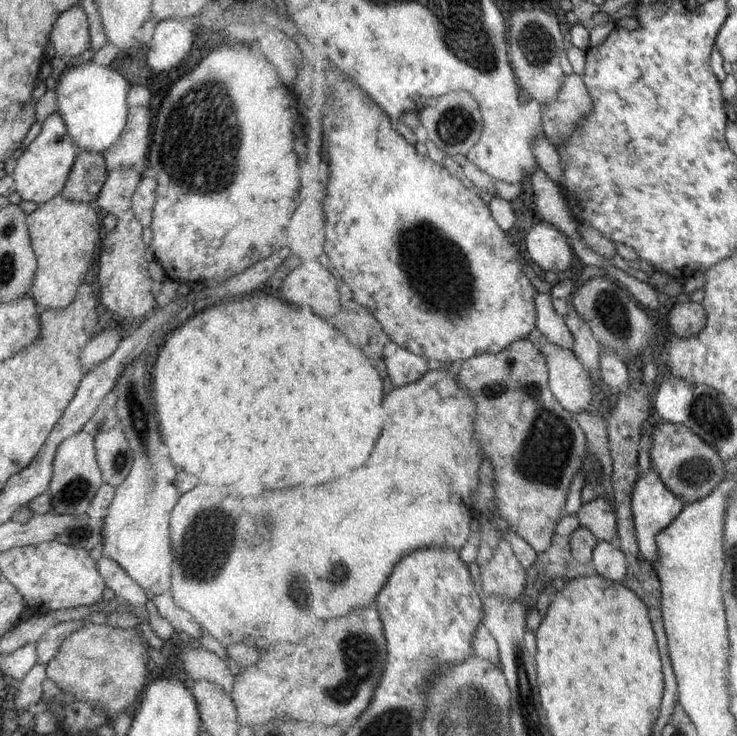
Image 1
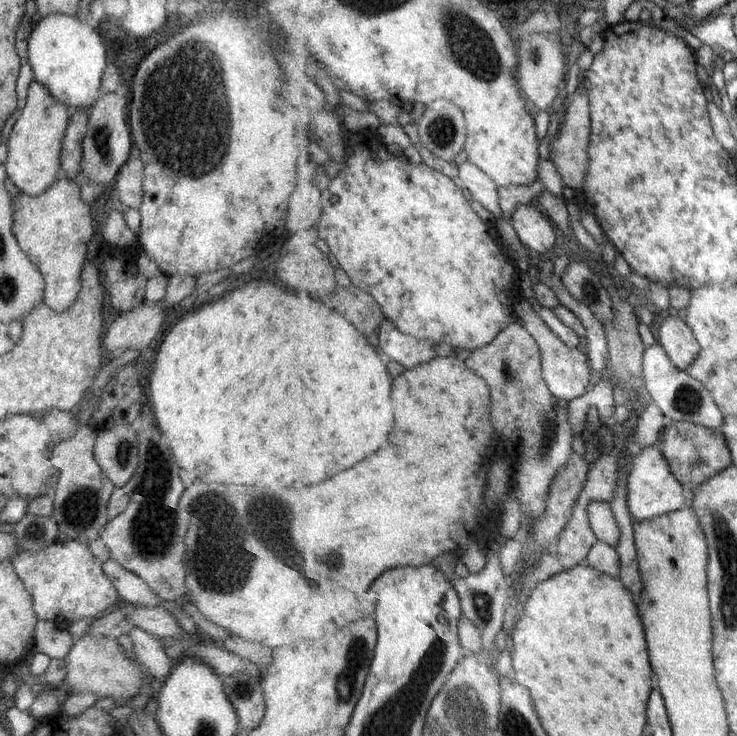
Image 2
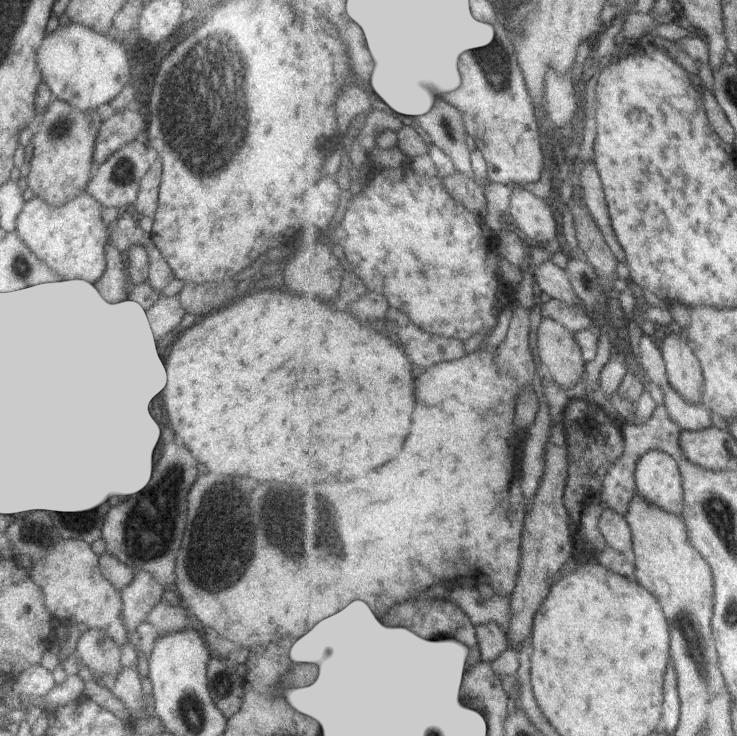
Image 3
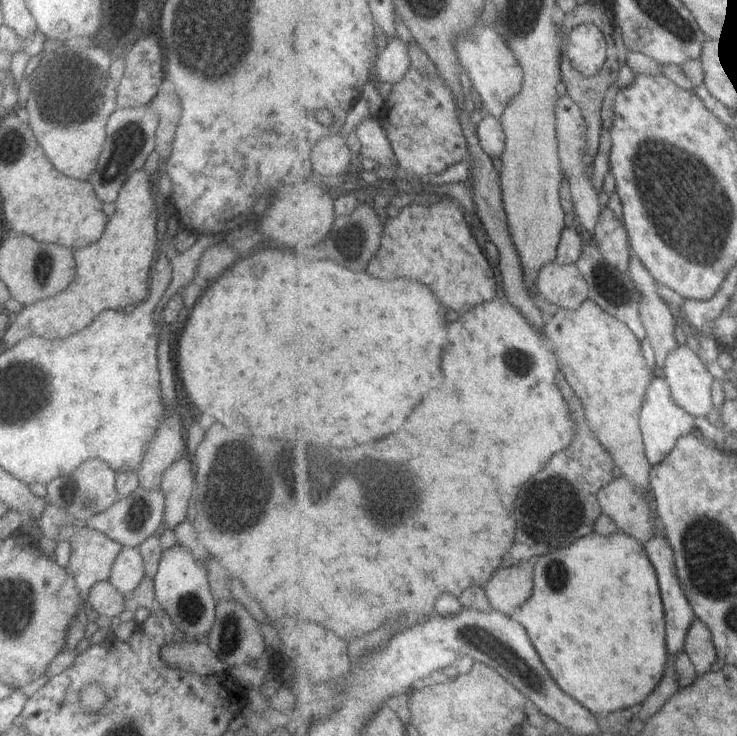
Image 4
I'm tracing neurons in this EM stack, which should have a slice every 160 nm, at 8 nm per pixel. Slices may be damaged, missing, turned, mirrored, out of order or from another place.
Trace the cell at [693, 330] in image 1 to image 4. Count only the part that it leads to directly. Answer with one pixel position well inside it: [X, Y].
[691, 382]

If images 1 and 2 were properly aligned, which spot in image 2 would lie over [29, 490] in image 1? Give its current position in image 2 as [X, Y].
[36, 493]

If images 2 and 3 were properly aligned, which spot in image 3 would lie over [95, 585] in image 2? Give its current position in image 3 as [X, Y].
[92, 580]

